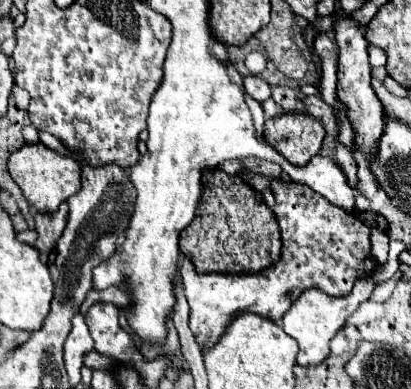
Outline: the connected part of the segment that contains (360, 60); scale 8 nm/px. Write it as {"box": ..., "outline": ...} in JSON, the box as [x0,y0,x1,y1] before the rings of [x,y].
{"box":[334,17,386,155],"outline":[[[348,17],[336,23],[334,39],[338,45],[338,99],[346,107],[346,117],[354,131],[354,147],[366,155],[374,155],[374,151],[378,151],[378,139],[382,137],[386,111],[370,85],[368,41],[364,39],[362,27]]]}

